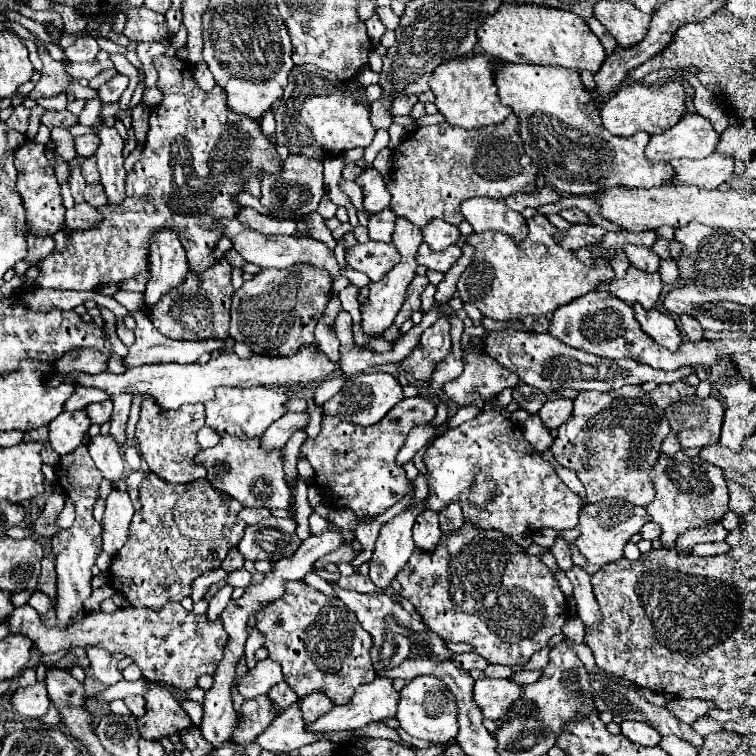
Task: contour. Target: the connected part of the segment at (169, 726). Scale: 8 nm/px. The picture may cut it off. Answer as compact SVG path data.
M149 681L143 699L147 711L137 719L141 737L161 739L191 727L189 715L183 711L183 707L179 707L179 701L173 699L171 691L167 691L165 687Z

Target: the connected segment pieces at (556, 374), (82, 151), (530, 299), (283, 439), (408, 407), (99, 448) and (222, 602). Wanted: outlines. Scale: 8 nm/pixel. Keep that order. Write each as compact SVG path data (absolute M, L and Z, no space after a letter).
M501 329L501 331L489 331L485 337L485 351L497 359L505 369L517 373L519 381L541 389L543 393L551 393L555 389L593 389L593 391L611 391L619 389L623 385L643 385L647 381L657 383L673 383L679 381L685 375L691 375L691 367L681 367L675 371L659 371L649 365L637 363L633 359L603 359L597 355L591 355L587 351L579 351L573 347L567 347L563 341L547 335L547 333L535 333L535 331L517 331L517 329Z
M97 135L75 137L75 149L81 157L93 157L93 151L97 151Z
M535 215L535 217L527 219L527 225L529 225L529 233L523 241L515 241L515 239L509 239L509 235L505 235L505 233L493 233L493 231L473 233L469 237L469 243L477 249L477 253L475 253L471 265L459 277L457 293L459 293L461 301L475 303L485 317L491 317L495 321L521 319L527 315L551 315L559 305L571 303L573 299L593 291L603 281L611 281L615 277L609 263L597 259L593 267L585 267L583 263L577 261L575 251L563 249L555 241L555 233L559 229L547 217Z
M303 411L303 413L285 413L281 419L277 419L275 423L271 423L271 427L261 437L263 447L267 451L269 449L281 449L281 447L285 447L285 443L289 441L289 437L295 431L307 427L309 419L311 419L309 411Z
M417 395L405 397L373 427L357 427L339 417L325 415L319 437L313 441L307 439L301 447L301 455L305 455L315 469L315 483L319 485L323 501L333 507L347 507L355 511L357 517L375 517L399 503L415 487L407 479L405 469L397 465L397 451L403 447L409 431L421 423L429 423L435 413L435 403L419 401Z
M111 433L93 437L89 441L89 453L105 479L109 479L111 483L123 479L125 463L123 463L123 455L121 455L121 445L113 439Z
M225 585L225 587L221 587L221 589L209 599L207 617L209 617L211 621L215 621L215 619L221 615L221 611L225 609L225 605L231 601L231 593L233 593L233 587L231 587L231 585Z

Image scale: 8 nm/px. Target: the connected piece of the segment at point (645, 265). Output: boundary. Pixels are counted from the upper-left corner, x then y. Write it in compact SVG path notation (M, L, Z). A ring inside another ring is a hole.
M625 245L625 255L627 259L645 271L657 271L659 269L659 255L651 247L637 247L637 245Z

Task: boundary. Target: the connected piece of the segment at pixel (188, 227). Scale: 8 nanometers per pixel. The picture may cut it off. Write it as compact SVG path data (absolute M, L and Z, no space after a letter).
M157 55L153 57L153 67L157 69L157 89L163 93L163 101L157 105L157 107L151 107L149 109L149 133L147 133L147 141L145 141L145 147L141 151L141 157L139 161L135 163L133 171L127 175L127 181L125 181L125 189L127 189L127 197L123 201L121 207L101 207L99 211L103 213L103 221L95 227L95 229L89 229L89 231L75 231L71 237L67 237L67 247L57 253L53 251L51 255L47 255L41 263L39 263L39 277L37 277L37 283L41 287L53 287L53 289L73 289L73 291L95 291L99 289L99 285L111 285L111 283L123 283L127 279L133 279L141 273L145 273L147 265L149 265L149 247L151 247L151 241L153 241L153 235L155 231L161 231L161 227L169 227L171 231L175 231L177 235L181 235L181 245L185 249L185 255L187 255L187 265L189 265L189 271L197 271L197 275L201 275L201 271L209 269L217 259L215 259L215 247L217 247L217 241L223 237L221 235L221 227L213 227L213 223L219 223L221 219L235 219L237 213L241 211L241 205L235 201L235 197L243 191L243 185L247 179L257 179L261 181L261 175L273 175L273 171L281 171L281 157L277 153L277 145L273 141L269 141L267 135L263 135L263 129L261 129L261 123L253 123L253 119L245 119L245 115L237 115L235 111L229 111L227 103L225 103L225 91L221 91L221 87L213 87L211 91L203 91L193 73L191 73L191 67L187 61L181 61L179 57L167 57L167 55Z

